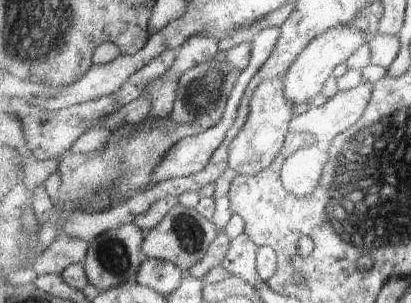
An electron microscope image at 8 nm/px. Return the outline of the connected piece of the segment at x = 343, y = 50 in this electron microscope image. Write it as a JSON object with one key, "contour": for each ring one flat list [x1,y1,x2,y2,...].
{"contour":[[339,25,317,37,295,60,290,72,285,76,285,95,291,101,291,105,294,108,303,104,310,106,309,101,319,93,323,93,323,87,327,85,327,81,333,76,335,69,341,63,347,63,363,45,367,45,370,38,372,37,368,32,354,25]]}

